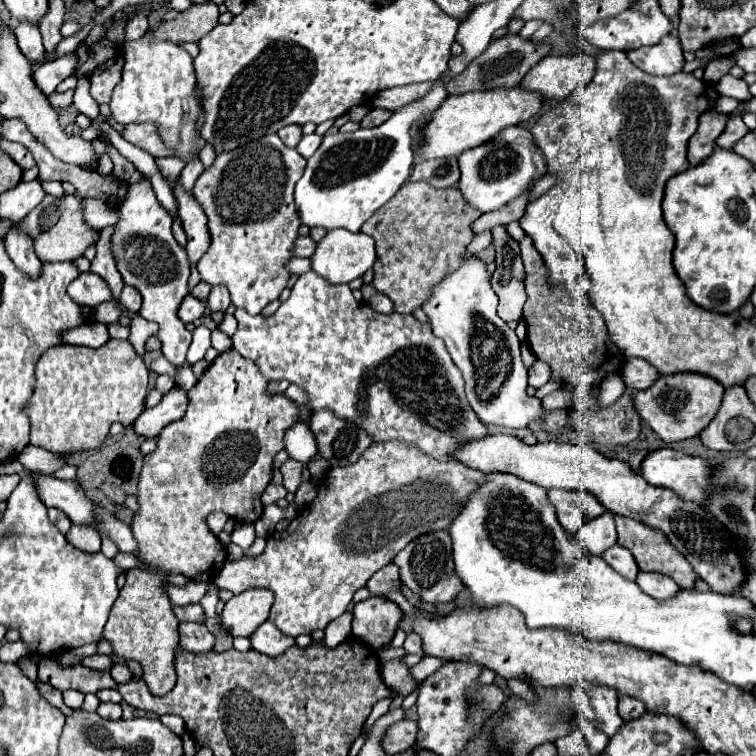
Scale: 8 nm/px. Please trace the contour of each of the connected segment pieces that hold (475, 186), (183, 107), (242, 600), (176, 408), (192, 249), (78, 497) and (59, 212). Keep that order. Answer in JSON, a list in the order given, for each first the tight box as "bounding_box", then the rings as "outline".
[{"bounding_box":[458,126,548,212],"outline":[[[508,126],[494,140],[462,152],[458,156],[458,166],[462,172],[458,188],[464,200],[480,212],[492,212],[506,206],[510,200],[516,200],[518,196],[528,192],[532,184],[548,172],[546,160],[536,146],[530,130],[522,126]]]},{"bounding_box":[110,18,206,162],"outline":[[[162,18],[149,27],[142,38],[124,42],[122,80],[112,92],[110,110],[118,124],[154,122],[166,148],[170,148],[176,158],[190,162],[200,154],[206,144],[198,136],[196,128],[196,116],[200,116],[200,100],[196,100],[196,72],[192,66],[192,56],[186,50],[170,42],[154,40],[154,30],[163,22]]]},{"bounding_box":[222,590,274,638],"outline":[[[246,590],[232,596],[222,612],[222,626],[234,638],[252,636],[268,620],[274,596],[270,590]]]},{"bounding_box":[134,386,188,438],"outline":[[[174,386],[168,394],[164,394],[158,406],[144,410],[136,418],[134,430],[144,438],[156,438],[166,424],[182,418],[186,408],[188,408],[188,394],[180,386]]]},{"bounding_box":[174,182,212,266],"outline":[[[180,182],[174,190],[174,196],[180,206],[180,220],[182,220],[184,232],[188,236],[188,244],[186,244],[188,262],[190,266],[194,266],[208,250],[208,244],[212,242],[212,236],[208,232],[208,218],[204,216],[204,210],[200,208],[200,204],[190,194],[184,192]]]},{"bounding_box":[32,472,92,524],"outline":[[[40,472],[32,474],[34,478],[34,488],[40,496],[40,500],[50,508],[58,508],[66,512],[66,516],[74,524],[90,524],[92,522],[92,502],[86,498],[82,486],[66,480],[58,480],[54,476],[46,476]]]},{"bounding_box":[18,196,98,262],"outline":[[[46,196],[18,226],[22,232],[26,232],[28,236],[32,236],[34,240],[34,252],[42,262],[66,262],[66,260],[74,260],[78,256],[82,256],[82,252],[90,246],[96,244],[98,240],[98,232],[92,230],[84,218],[82,218],[82,206],[80,206],[80,198],[78,196],[64,196],[62,200],[54,198],[54,196]]]}]

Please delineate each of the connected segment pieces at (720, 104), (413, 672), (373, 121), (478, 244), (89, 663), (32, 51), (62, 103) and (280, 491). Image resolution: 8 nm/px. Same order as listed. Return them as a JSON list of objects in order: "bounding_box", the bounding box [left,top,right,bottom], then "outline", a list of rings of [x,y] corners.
[{"bounding_box":[714,96,740,114],"outline":[[[722,96],[722,98],[716,102],[716,106],[714,106],[714,108],[716,108],[718,112],[724,112],[724,114],[728,114],[728,112],[734,112],[738,106],[740,106],[740,102],[738,102],[738,100]]]},{"bounding_box":[410,656,446,682],"outline":[[[424,656],[416,666],[410,668],[410,676],[416,678],[416,682],[424,682],[428,676],[432,676],[434,670],[438,670],[446,660],[434,658],[434,656]]]},{"bounding_box":[360,108,390,128],"outline":[[[372,108],[366,116],[364,116],[364,120],[360,122],[360,126],[362,128],[374,128],[374,126],[378,126],[378,124],[382,124],[382,122],[386,122],[388,120],[388,116],[390,116],[390,112],[388,110],[382,110],[382,108]]]},{"bounding_box":[468,230,492,254],"outline":[[[488,230],[488,232],[480,232],[480,234],[476,234],[474,240],[468,244],[468,252],[480,254],[490,242],[492,242],[492,232],[490,232],[490,230]]]},{"bounding_box":[82,654,114,670],"outline":[[[94,654],[94,656],[88,656],[82,660],[82,666],[94,668],[94,670],[108,670],[108,668],[112,668],[112,664],[114,664],[112,656],[100,656],[100,654]]]},{"bounding_box":[14,22,44,64],"outline":[[[18,22],[14,26],[14,34],[18,38],[18,46],[20,46],[22,54],[32,64],[40,64],[44,60],[44,46],[42,46],[42,36],[40,36],[38,26],[34,26],[30,22]]]},{"bounding_box":[48,90,74,108],"outline":[[[66,90],[66,92],[54,92],[52,96],[48,96],[48,100],[54,108],[66,108],[72,104],[72,96],[74,96],[74,90]]]},{"bounding_box":[261,483,287,506],"outline":[[[270,483],[261,496],[261,500],[264,506],[274,504],[279,499],[285,498],[287,490],[283,485],[274,485]]]}]

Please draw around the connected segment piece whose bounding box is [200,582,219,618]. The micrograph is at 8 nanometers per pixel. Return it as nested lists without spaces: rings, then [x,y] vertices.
[[[211,582],[209,591],[202,598],[202,602],[200,602],[202,608],[204,608],[204,612],[206,612],[206,618],[216,616],[216,602],[218,601],[218,586]]]

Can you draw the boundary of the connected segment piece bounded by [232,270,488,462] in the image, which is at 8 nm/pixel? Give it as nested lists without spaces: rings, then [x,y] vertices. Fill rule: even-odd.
[[[310,270],[298,278],[290,298],[280,304],[276,314],[268,318],[262,314],[250,316],[238,308],[234,316],[238,320],[238,330],[232,336],[234,350],[252,360],[266,380],[284,378],[300,386],[308,394],[308,402],[304,404],[308,412],[332,410],[340,420],[362,426],[374,442],[400,440],[440,462],[452,458],[456,444],[468,444],[468,440],[488,436],[486,424],[478,420],[466,400],[462,372],[448,356],[444,342],[432,334],[430,324],[420,324],[410,314],[374,312],[368,304],[356,302],[348,284],[332,286]]]

